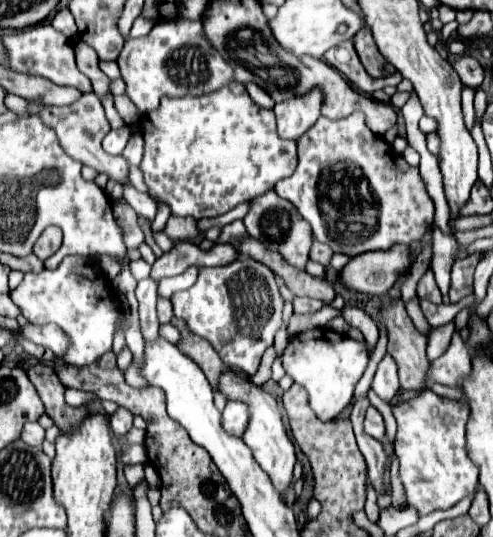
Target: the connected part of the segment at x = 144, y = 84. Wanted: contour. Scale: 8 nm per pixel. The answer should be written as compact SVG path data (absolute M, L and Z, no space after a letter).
M186 18L158 22L150 34L128 38L118 56L118 66L126 82L126 94L142 114L154 110L162 96L206 94L232 82L232 68L212 50L204 36L202 22Z

